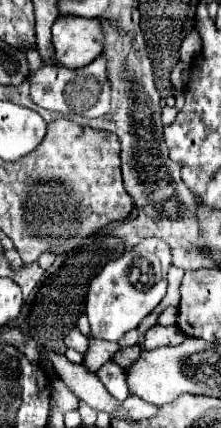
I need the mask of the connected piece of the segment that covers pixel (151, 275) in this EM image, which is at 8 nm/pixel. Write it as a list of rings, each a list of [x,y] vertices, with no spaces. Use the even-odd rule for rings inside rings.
[[[142,239],[138,245],[126,249],[122,257],[110,261],[92,279],[88,289],[86,315],[90,319],[90,337],[118,341],[126,331],[138,327],[140,321],[164,299],[170,263],[172,253],[164,239]]]

